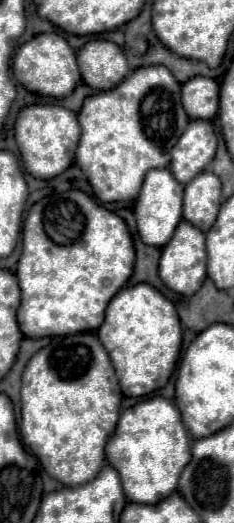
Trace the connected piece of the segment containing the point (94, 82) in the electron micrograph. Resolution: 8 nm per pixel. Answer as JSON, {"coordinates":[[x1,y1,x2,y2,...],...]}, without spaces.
{"coordinates":[[91,40,77,52,83,82,93,90,111,90,129,72,123,50,109,40]]}

